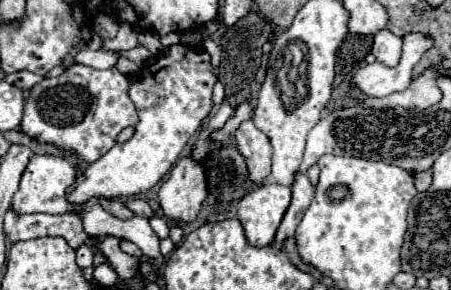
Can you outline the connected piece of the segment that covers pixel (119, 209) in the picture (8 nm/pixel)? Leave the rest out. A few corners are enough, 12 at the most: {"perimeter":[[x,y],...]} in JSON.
{"perimeter":[[100,200],[102,208],[116,218],[132,218],[134,214],[120,200]]}

